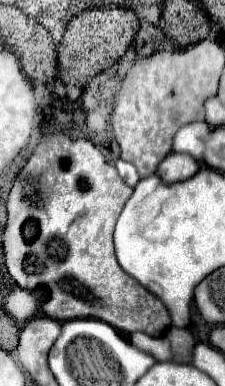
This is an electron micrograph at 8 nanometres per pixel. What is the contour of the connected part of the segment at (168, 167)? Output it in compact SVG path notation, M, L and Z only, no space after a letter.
M171 152L159 166L157 172L159 178L167 184L173 182L183 182L187 178L193 178L195 172L199 172L199 164L195 158L191 158L189 154L175 154Z

